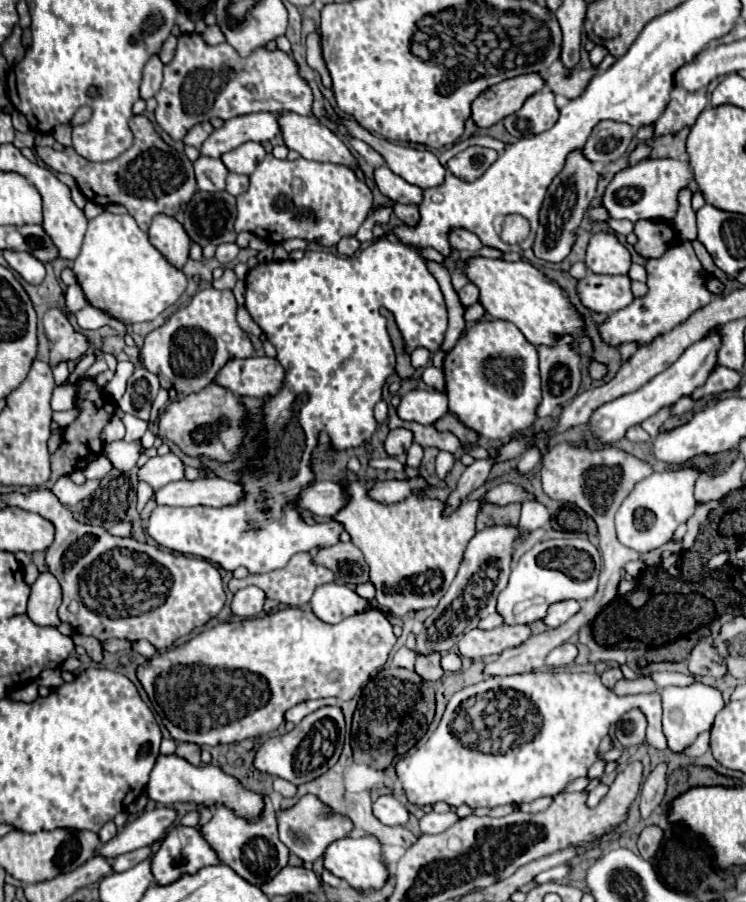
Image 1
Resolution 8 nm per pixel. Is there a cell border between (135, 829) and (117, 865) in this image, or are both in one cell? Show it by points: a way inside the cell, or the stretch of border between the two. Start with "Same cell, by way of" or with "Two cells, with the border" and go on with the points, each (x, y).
Two cells, with the border (111, 862), (114, 859), (116, 859), (116, 857), (124, 855), (124, 853), (129, 853), (135, 851), (136, 849), (151, 846)

